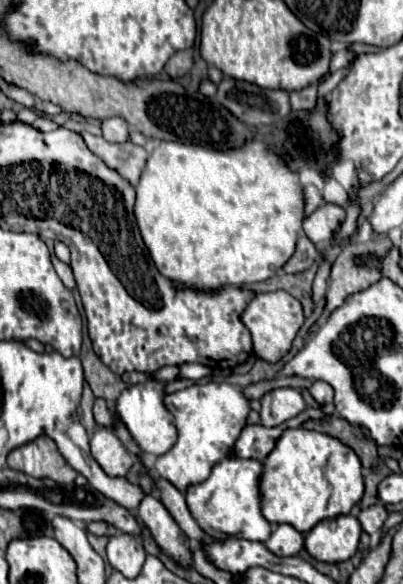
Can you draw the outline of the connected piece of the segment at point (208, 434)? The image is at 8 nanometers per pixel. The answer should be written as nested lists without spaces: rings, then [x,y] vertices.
[[[206,383],[192,385],[176,393],[166,393],[164,405],[176,419],[178,441],[168,453],[156,457],[154,471],[164,475],[164,479],[168,479],[180,491],[186,491],[186,487],[192,483],[202,483],[208,479],[212,463],[230,453],[246,425],[246,415],[250,411],[248,399],[242,395],[240,387],[232,387],[228,383]]]

